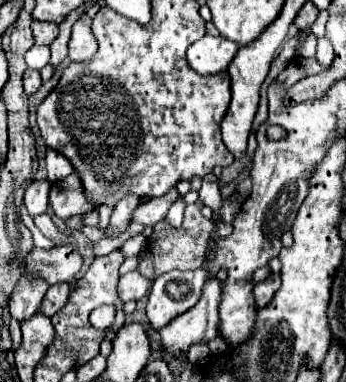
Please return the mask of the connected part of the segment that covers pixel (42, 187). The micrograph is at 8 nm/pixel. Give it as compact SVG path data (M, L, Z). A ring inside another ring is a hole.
M34 181L24 195L24 205L30 213L30 217L38 217L42 213L46 213L48 207L48 191L50 191L50 183L48 181Z

